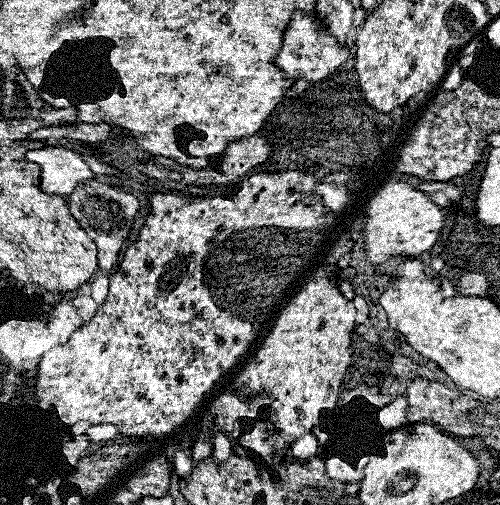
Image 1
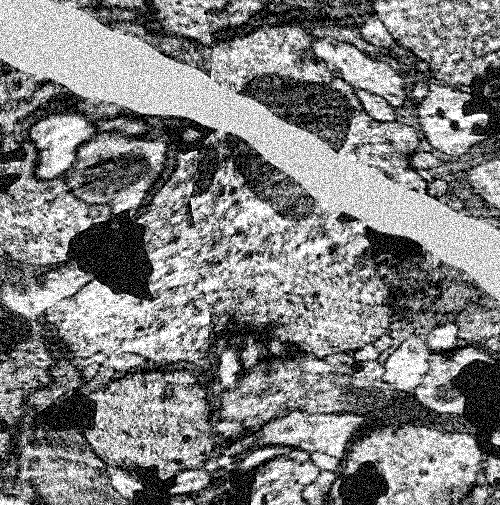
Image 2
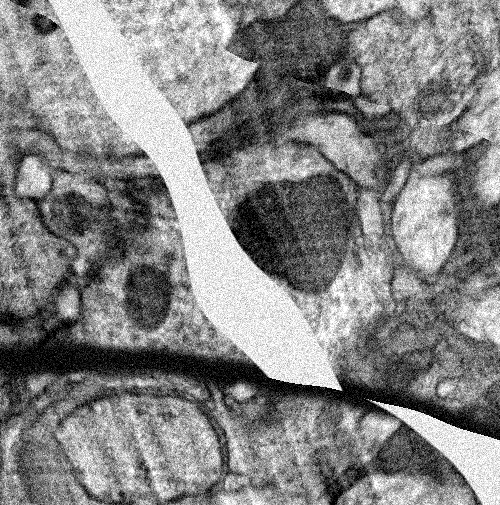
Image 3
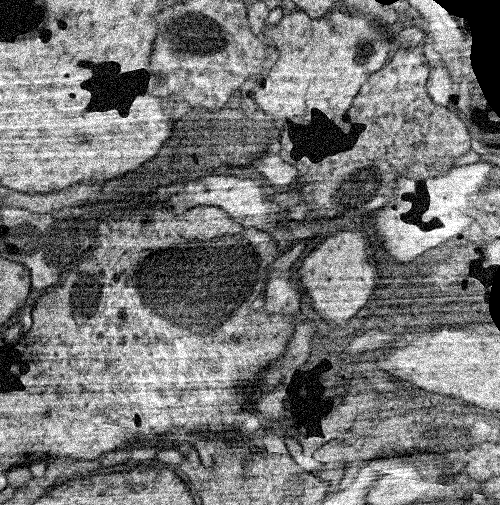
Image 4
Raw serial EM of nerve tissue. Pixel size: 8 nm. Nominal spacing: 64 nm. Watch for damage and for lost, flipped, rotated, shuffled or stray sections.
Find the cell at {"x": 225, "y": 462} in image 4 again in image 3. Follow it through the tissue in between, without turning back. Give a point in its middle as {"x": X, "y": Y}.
{"x": 303, "y": 443}

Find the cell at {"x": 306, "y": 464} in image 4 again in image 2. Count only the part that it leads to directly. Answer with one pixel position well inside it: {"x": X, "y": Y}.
{"x": 369, "y": 353}

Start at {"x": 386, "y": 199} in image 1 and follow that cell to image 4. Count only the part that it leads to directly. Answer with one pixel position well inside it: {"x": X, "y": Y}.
{"x": 338, "y": 279}

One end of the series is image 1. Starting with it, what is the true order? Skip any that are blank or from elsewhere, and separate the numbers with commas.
1, 2, 3, 4

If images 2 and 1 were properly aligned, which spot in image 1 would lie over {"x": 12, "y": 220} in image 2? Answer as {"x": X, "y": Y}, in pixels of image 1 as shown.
{"x": 14, "y": 230}

